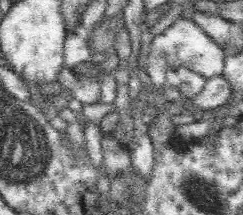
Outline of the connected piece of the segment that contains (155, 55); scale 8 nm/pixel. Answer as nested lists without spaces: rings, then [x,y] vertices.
[[[179,17],[162,33],[155,35],[151,41],[150,52],[147,57],[147,74],[151,83],[160,88],[165,82],[165,69],[168,66],[184,64],[192,70],[200,72],[206,79],[222,74],[225,66],[225,52],[219,43],[212,39],[207,32],[194,23],[194,20]]]

